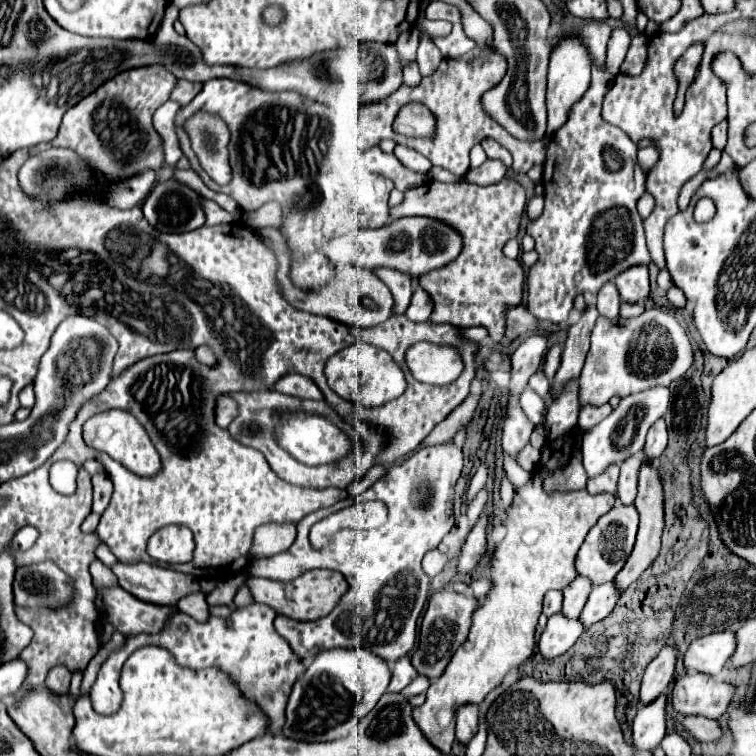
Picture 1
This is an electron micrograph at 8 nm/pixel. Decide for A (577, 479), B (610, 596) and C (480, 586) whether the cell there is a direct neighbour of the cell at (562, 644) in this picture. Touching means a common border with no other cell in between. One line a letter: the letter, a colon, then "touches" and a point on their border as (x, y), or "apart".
A: apart
B: touches (582, 622)
C: apart

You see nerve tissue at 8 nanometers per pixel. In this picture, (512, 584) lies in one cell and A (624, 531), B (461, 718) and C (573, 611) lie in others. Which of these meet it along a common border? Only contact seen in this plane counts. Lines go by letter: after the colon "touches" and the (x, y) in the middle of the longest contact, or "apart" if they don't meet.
A: touches (586, 536)
B: touches (456, 710)
C: touches (570, 582)

